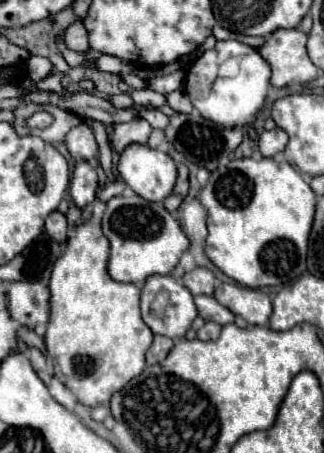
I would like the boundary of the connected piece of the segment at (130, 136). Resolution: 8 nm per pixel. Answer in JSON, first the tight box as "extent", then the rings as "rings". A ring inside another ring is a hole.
{"extent":[112,119,152,151],"rings":[[[134,119],[134,121],[128,121],[128,123],[118,123],[118,125],[114,125],[112,147],[116,151],[122,151],[130,143],[148,143],[150,133],[152,133],[152,127],[144,119]]]}

